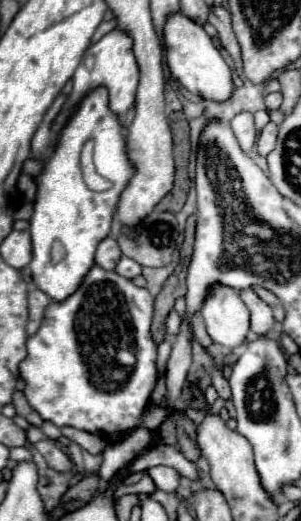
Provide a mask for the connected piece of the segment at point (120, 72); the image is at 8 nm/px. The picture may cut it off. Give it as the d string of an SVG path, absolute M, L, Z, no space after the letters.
M110 31L108 35L104 35L98 43L94 43L90 49L86 49L84 57L82 57L82 63L78 65L72 81L74 81L74 87L72 87L72 93L68 95L60 115L54 119L52 123L52 131L54 133L60 133L62 127L66 125L68 117L72 115L72 111L78 107L78 103L96 87L106 87L108 93L110 93L110 111L114 115L124 115L132 105L134 105L134 97L136 97L136 87L138 87L138 65L136 65L136 59L134 59L134 53L132 53L132 39L124 33L124 31Z

